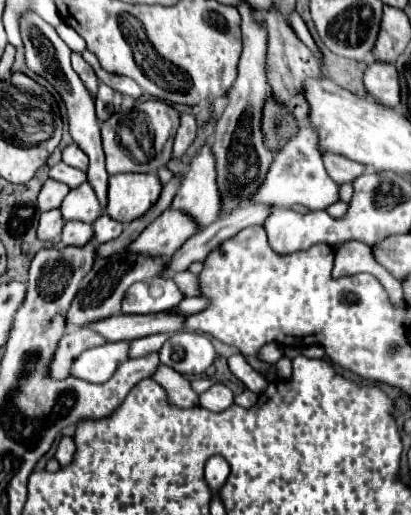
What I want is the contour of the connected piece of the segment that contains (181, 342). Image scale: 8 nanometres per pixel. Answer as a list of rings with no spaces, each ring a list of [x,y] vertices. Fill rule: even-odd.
[[[175,333],[159,351],[161,363],[183,375],[201,375],[213,363],[213,345],[199,333]]]

